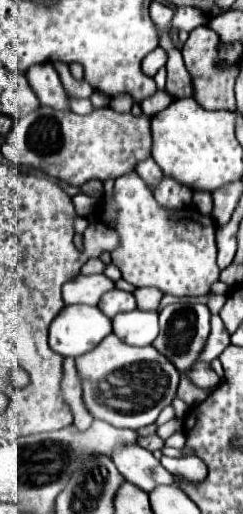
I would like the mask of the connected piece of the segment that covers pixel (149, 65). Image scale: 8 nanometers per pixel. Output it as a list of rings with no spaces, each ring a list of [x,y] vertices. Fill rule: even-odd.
[[[156,47],[154,51],[150,51],[150,53],[144,57],[144,73],[146,73],[148,77],[154,77],[156,71],[158,71],[164,63],[166,63],[166,53],[164,53],[164,49]]]

